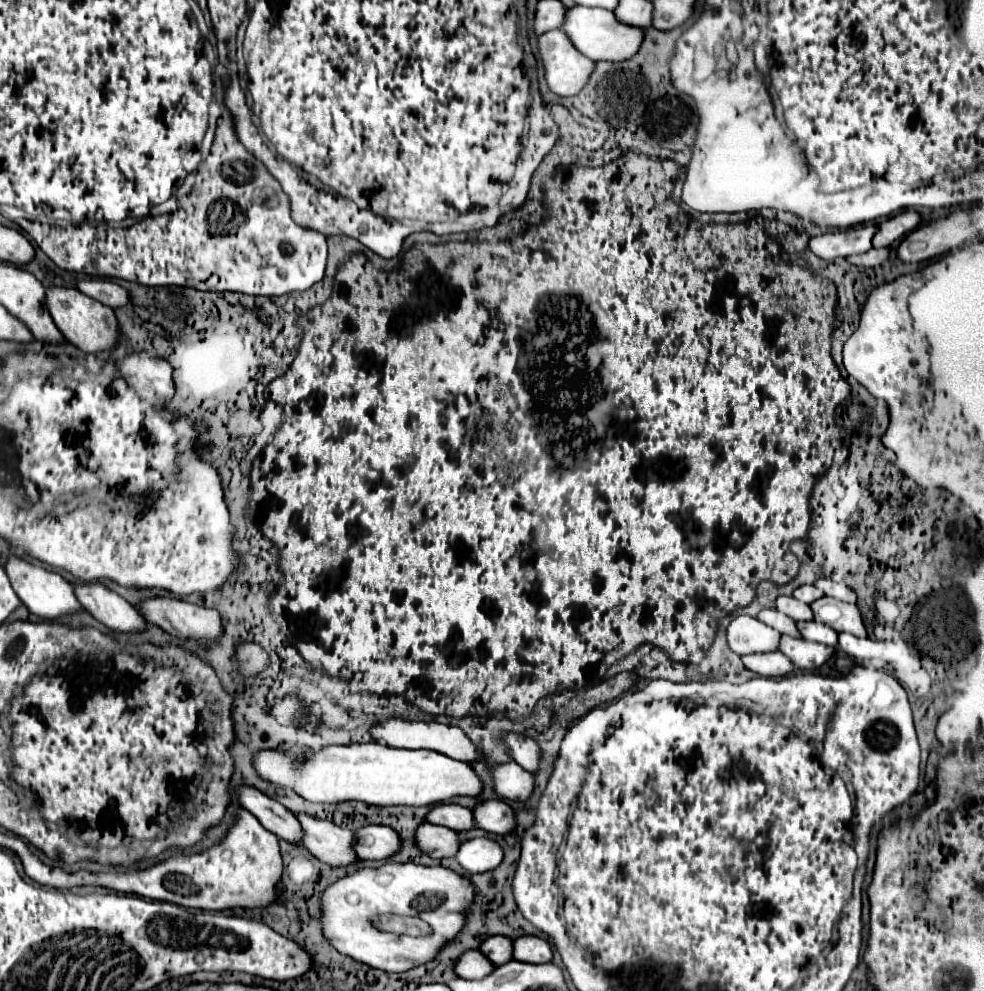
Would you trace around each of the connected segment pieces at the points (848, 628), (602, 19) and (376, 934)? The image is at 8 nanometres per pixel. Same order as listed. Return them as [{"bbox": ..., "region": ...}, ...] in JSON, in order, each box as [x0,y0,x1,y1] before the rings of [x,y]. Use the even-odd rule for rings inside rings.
[{"bbox":[811,597,868,638],"region":[[[821,597],[815,603],[811,603],[811,609],[813,609],[815,621],[829,625],[838,634],[846,632],[857,635],[859,638],[868,637],[861,615],[859,615],[859,609],[853,603],[837,601],[831,597]]]},{"bbox":[561,7,643,61],"region":[[[571,7],[565,11],[565,21],[561,25],[561,31],[571,39],[571,43],[589,59],[599,61],[599,59],[607,59],[607,61],[619,61],[619,59],[629,59],[629,55],[635,53],[635,49],[639,49],[641,39],[643,39],[643,31],[637,27],[627,27],[627,25],[619,25],[619,21],[615,19],[615,15],[607,9],[593,9],[593,7]]]},{"bbox":[319,861,473,973],"region":[[[387,861],[377,869],[361,867],[353,875],[327,885],[319,897],[319,927],[327,943],[341,955],[347,955],[373,969],[401,973],[431,959],[431,955],[435,955],[435,951],[439,951],[447,939],[453,939],[459,933],[465,923],[463,911],[471,899],[473,891],[469,881],[445,867]],[[377,913],[415,913],[415,917],[429,921],[431,933],[423,937],[381,933],[371,925],[371,915]]]}]

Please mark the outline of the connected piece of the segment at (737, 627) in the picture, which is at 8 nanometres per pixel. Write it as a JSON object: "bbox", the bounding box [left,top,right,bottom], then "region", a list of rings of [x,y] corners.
{"bbox":[727,615,779,655],"region":[[[749,615],[733,617],[727,627],[727,643],[737,655],[777,651],[779,637],[779,631],[767,627],[765,623]]]}

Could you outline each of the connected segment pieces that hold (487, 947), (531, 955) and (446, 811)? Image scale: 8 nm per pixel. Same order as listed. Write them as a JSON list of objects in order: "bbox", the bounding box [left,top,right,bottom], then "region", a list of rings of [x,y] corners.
[{"bbox":[479,937,511,965],"region":[[[489,937],[479,945],[479,951],[491,959],[493,965],[503,965],[511,959],[511,939],[507,937]]]},{"bbox":[513,935,553,963],"region":[[[529,935],[519,937],[513,941],[513,959],[523,963],[549,963],[553,957],[553,951],[549,943],[541,937]]]},{"bbox":[425,803,471,831],"region":[[[437,803],[431,807],[431,811],[425,815],[427,823],[443,825],[455,831],[471,829],[471,809],[461,805],[449,805],[449,803]]]}]

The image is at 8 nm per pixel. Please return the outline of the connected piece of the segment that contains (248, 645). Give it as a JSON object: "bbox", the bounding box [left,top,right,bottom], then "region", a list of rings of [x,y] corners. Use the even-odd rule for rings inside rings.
{"bbox":[235,641,271,679],"region":[[[241,641],[235,647],[235,661],[239,665],[239,675],[243,679],[259,677],[271,665],[269,653],[253,641]]]}

